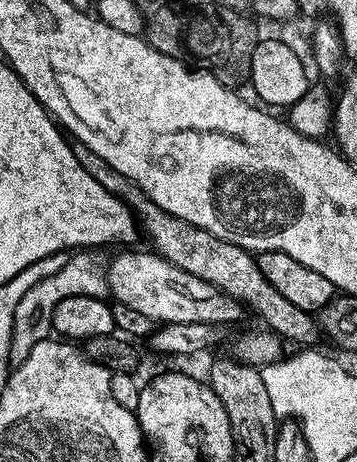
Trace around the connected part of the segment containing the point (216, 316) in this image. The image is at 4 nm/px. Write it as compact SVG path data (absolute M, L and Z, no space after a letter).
M120 250L120 253L106 264L108 278L108 291L111 299L117 304L131 306L133 310L139 310L146 314L153 322L160 324L223 324L231 326L246 315L246 308L236 301L230 294L216 289L210 282L187 273L186 270L172 265L166 258L159 256L152 250L147 252L132 252L136 250Z

